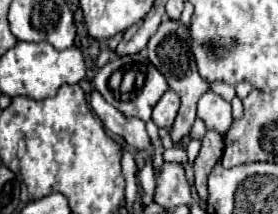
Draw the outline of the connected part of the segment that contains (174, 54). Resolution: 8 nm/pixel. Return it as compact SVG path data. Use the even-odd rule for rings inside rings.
M165 16L159 30L155 32L155 36L147 44L147 58L165 76L169 88L173 92L177 92L179 98L181 98L179 114L177 114L173 126L169 128L171 140L175 144L179 144L189 134L189 130L191 130L191 126L195 122L195 110L197 110L199 98L209 90L209 82L203 82L203 78L199 78L199 72L195 70L195 60L193 60L193 54L191 54L191 36L189 36L187 26L177 22L177 20L169 20Z

